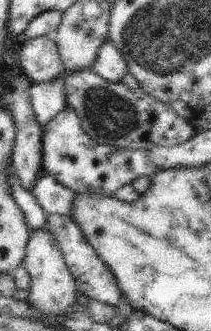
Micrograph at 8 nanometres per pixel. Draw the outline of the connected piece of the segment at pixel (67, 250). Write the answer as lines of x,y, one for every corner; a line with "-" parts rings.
46,214
45,218
48,223
47,230
54,235
54,239
56,239
56,243
64,256
64,261
74,276
78,294
100,301
100,303
108,303
112,307
118,305
118,299
122,293
116,278
110,268
98,257
94,248
84,239
80,227
66,215

